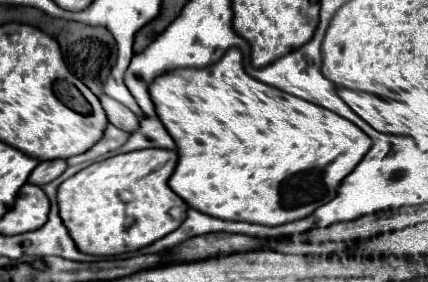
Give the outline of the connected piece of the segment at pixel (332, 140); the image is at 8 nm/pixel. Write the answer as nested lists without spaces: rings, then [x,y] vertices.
[[[237,48],[227,50],[217,64],[207,68],[181,68],[155,78],[149,94],[159,120],[177,144],[179,162],[169,186],[187,206],[213,218],[263,226],[281,226],[307,218],[337,196],[343,178],[355,170],[371,148],[371,138],[353,122],[247,76]]]

